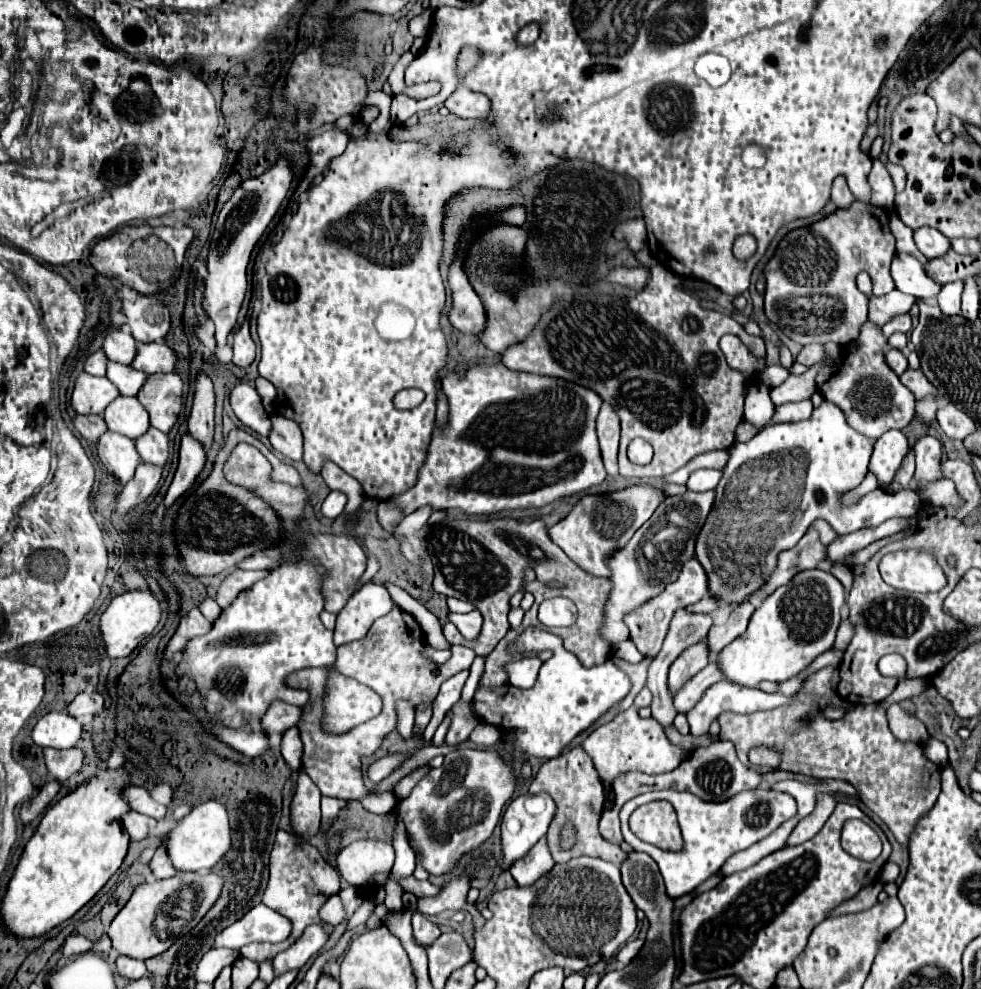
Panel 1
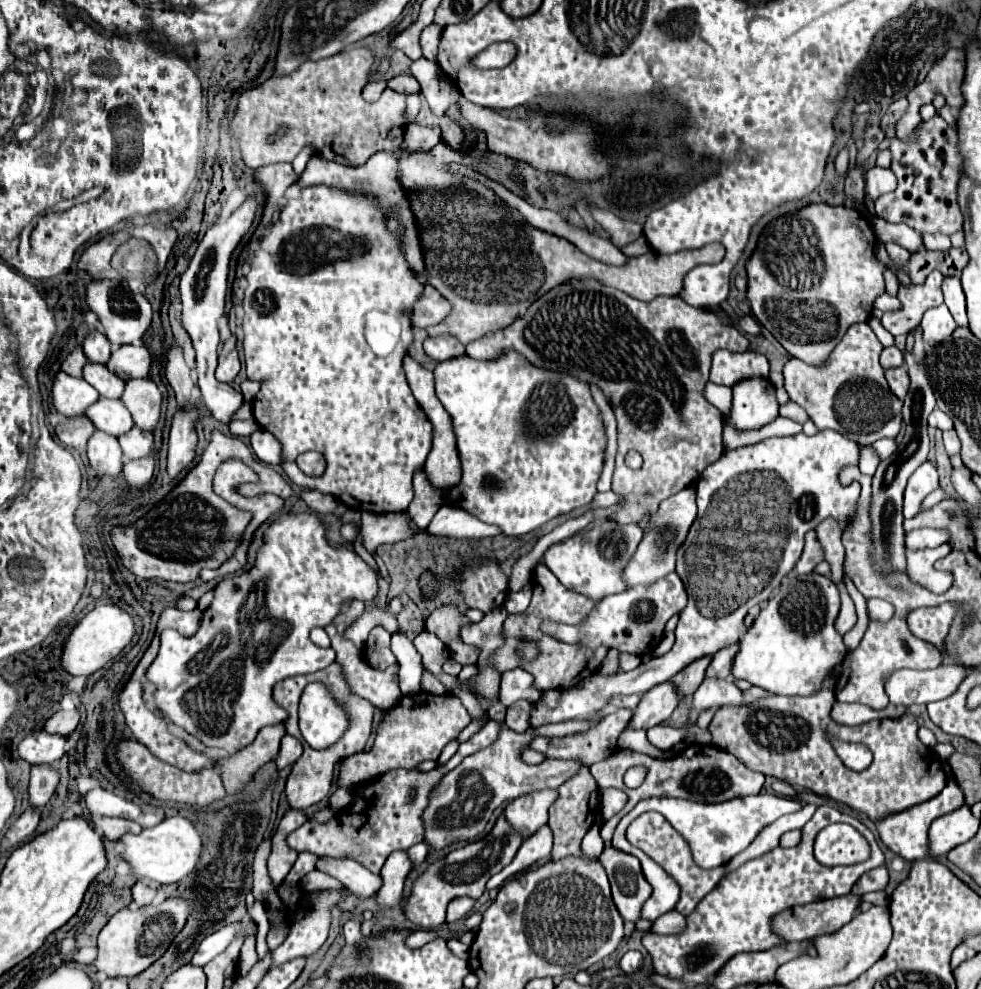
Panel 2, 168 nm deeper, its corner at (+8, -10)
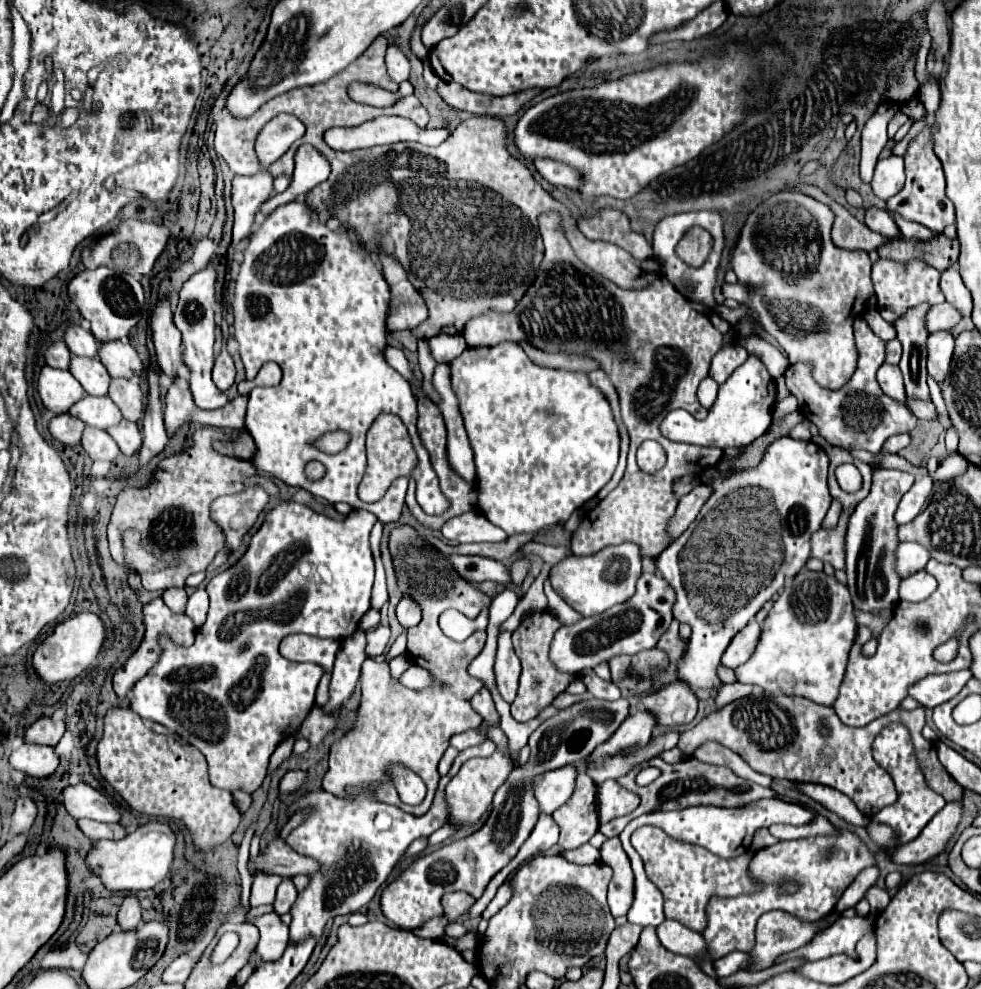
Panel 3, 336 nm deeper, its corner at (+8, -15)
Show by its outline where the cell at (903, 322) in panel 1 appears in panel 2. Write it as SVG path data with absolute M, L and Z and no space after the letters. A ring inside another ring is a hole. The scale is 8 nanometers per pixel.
M933 270L927 276L927 280L919 286L899 284L897 298L901 302L901 310L883 312L881 324L885 326L885 330L889 330L893 336L899 336L899 334L909 334L915 326L919 326L923 314L929 308L943 304L941 282L943 282L943 274L939 274L939 270Z

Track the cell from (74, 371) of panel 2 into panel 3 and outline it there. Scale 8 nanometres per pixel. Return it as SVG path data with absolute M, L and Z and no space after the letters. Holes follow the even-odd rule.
M63 341L53 343L47 353L45 353L47 365L55 367L55 369L69 369L69 361L71 361L71 351L67 349L67 345Z

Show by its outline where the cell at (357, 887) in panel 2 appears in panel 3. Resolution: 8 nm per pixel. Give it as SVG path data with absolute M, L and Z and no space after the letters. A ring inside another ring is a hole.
M275 839L269 843L269 847L259 853L253 861L249 861L249 867L255 867L255 871L275 873L281 877L295 877L295 875L315 875L321 871L321 863L315 859L309 859L305 855L295 853L283 839Z

